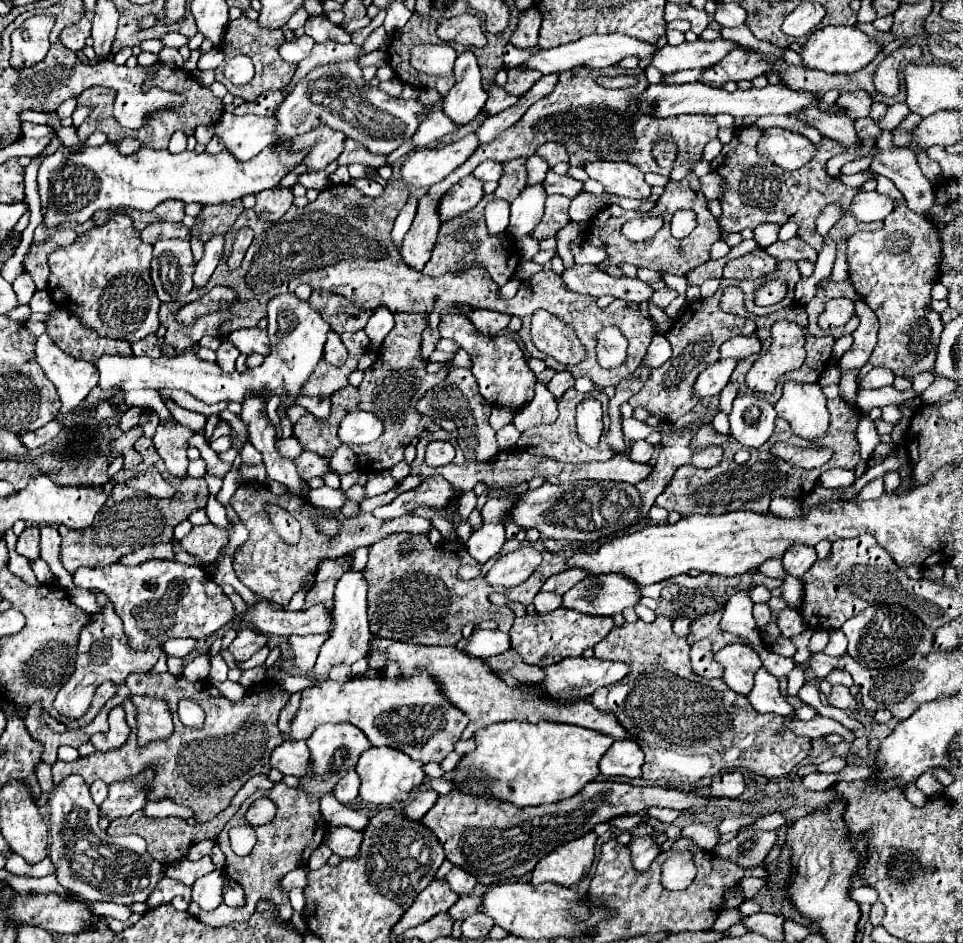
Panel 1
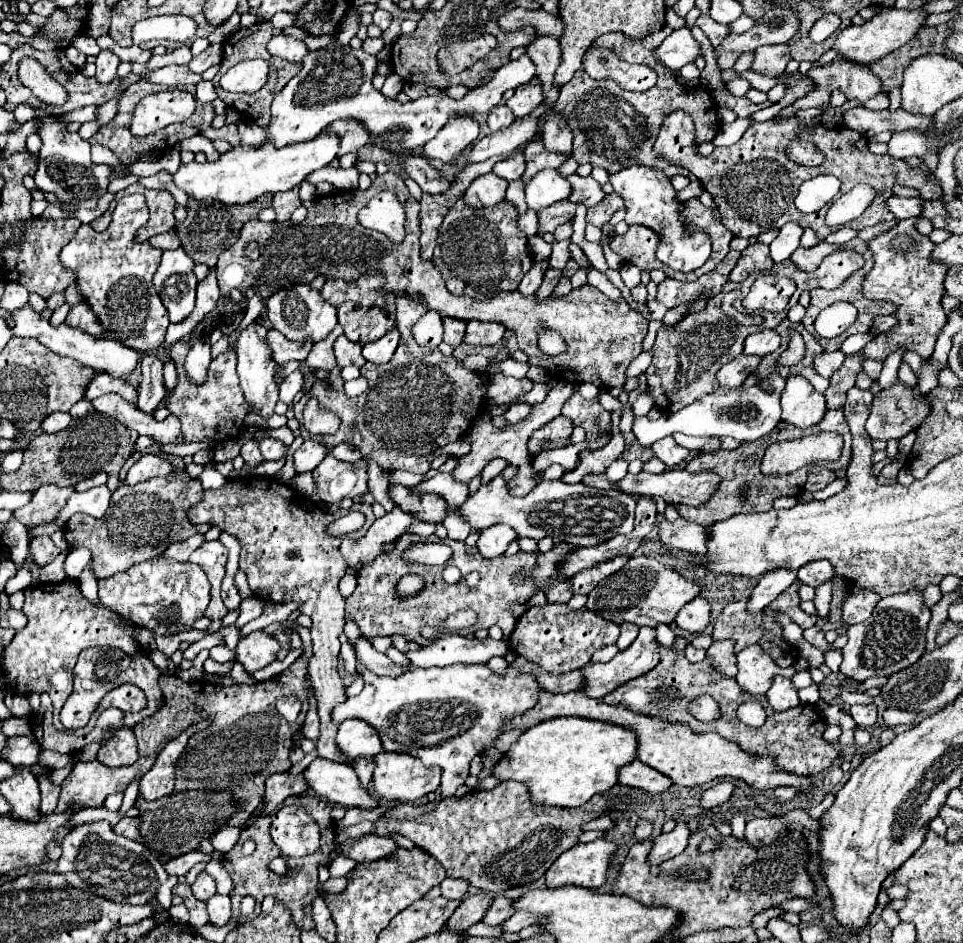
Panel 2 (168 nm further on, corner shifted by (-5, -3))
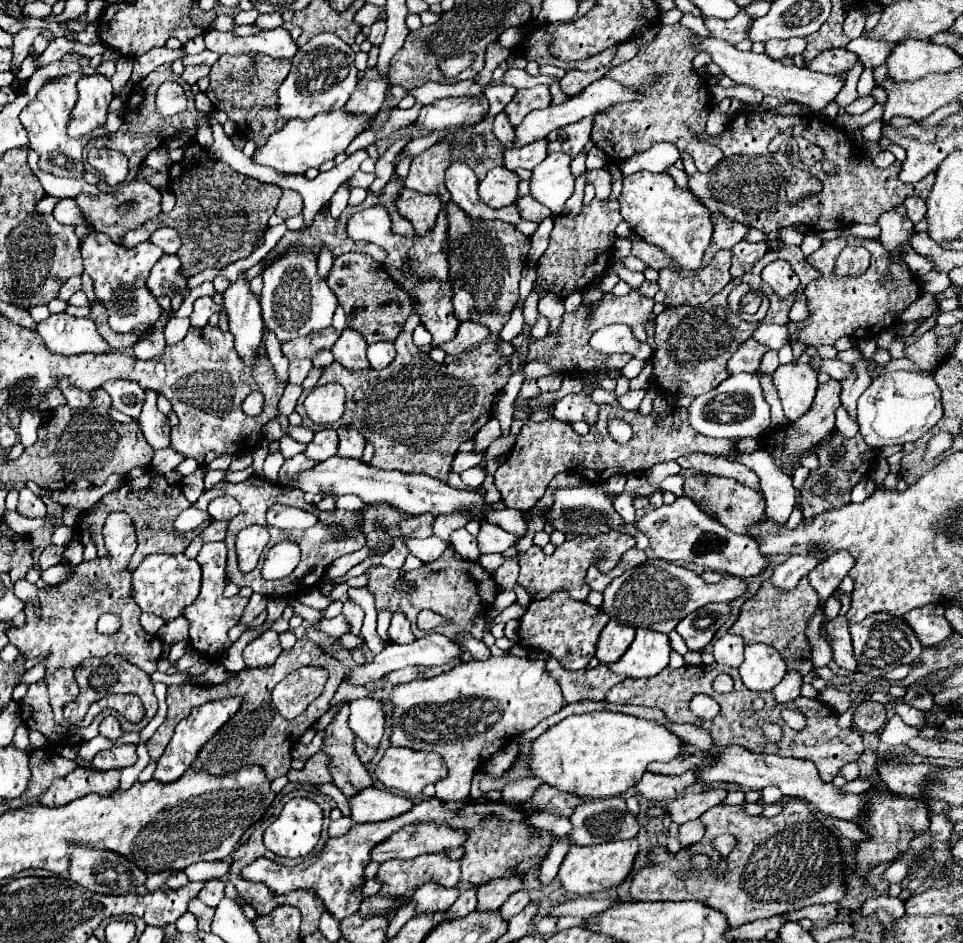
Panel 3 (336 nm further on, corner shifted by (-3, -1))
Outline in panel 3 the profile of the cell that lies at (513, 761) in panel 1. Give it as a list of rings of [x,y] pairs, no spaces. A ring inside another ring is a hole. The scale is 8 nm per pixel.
[[[621,712],[567,716],[541,734],[531,748],[531,770],[545,784],[585,798],[619,796],[633,788],[651,762],[669,762],[681,754],[681,740],[663,724]]]

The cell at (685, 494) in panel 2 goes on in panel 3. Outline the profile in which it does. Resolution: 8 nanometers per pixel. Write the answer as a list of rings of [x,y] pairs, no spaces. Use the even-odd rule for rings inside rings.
[[[699,474],[685,480],[685,496],[699,502],[703,508],[711,510],[711,516],[719,520],[723,526],[727,526],[733,532],[749,534],[749,528],[753,524],[761,522],[761,516],[765,516],[765,496],[757,490],[751,490],[743,486],[741,482],[733,478],[721,478],[721,476],[709,476]]]

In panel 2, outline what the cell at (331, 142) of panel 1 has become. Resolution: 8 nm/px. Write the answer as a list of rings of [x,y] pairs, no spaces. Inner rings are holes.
[[[335,120],[327,130],[335,132],[339,136],[339,154],[337,156],[355,152],[369,140],[367,128],[355,120]]]

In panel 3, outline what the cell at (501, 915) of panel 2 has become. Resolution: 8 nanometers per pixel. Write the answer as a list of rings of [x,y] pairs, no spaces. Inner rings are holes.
[[[521,890],[521,892],[515,892],[513,896],[509,896],[509,900],[501,906],[501,916],[505,918],[505,920],[509,920],[511,916],[515,916],[515,914],[519,914],[527,904],[531,902],[531,896],[529,896],[529,892],[527,890]]]

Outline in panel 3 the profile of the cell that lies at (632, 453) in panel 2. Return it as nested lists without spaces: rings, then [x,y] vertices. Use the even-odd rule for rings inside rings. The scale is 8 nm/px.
[[[606,405],[599,408],[597,422],[591,426],[587,436],[577,436],[571,424],[561,422],[561,420],[551,420],[551,422],[541,422],[541,424],[527,420],[505,464],[495,472],[495,486],[499,488],[509,508],[529,512],[541,500],[549,482],[559,472],[581,470],[581,475],[586,480],[593,482],[592,484],[599,484],[609,479],[609,476],[604,476],[605,470],[607,474],[609,472],[641,474],[641,472],[647,472],[653,464],[677,460],[679,456],[685,456],[689,452],[727,456],[733,450],[737,450],[737,440],[707,438],[695,432],[693,428],[689,428],[683,408],[677,408],[677,406],[671,408],[667,416],[659,422],[655,412],[651,412],[649,416],[643,416],[639,410],[626,411]],[[614,417],[625,419],[633,428],[633,438],[627,444],[617,444],[607,432],[607,420]],[[577,464],[581,464],[581,468]],[[596,473],[603,474],[603,476],[596,476]]]

